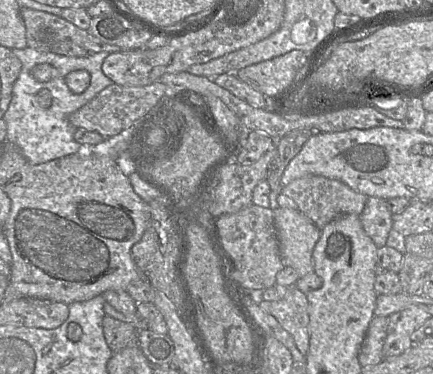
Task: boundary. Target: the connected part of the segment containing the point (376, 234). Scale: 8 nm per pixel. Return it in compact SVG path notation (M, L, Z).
M368 197L360 214L360 221L364 232L377 248L386 245L387 237L392 229L392 216L385 199Z

